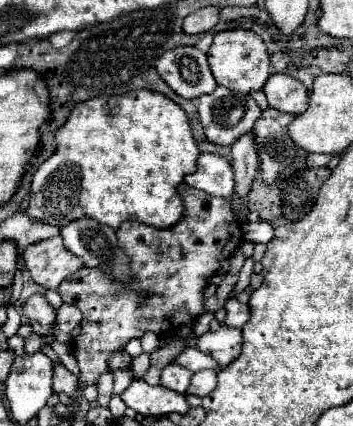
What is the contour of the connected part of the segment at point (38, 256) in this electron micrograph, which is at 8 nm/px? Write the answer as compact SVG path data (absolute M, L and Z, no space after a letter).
M60 236L30 244L24 250L24 264L32 280L48 290L56 290L64 278L82 268L82 260L64 248Z

